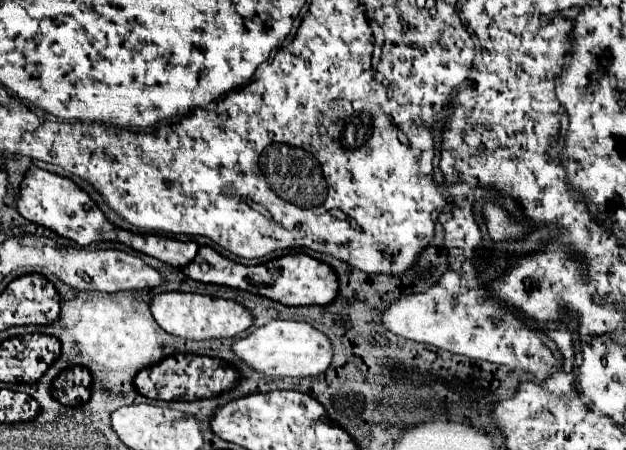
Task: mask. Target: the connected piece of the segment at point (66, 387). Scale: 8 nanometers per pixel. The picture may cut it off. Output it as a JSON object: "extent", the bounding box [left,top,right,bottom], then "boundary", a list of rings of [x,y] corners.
{"extent":[54,367,92,407],"boundary":[[[68,367],[54,379],[54,397],[68,407],[88,403],[92,393],[92,373],[86,367]]]}

